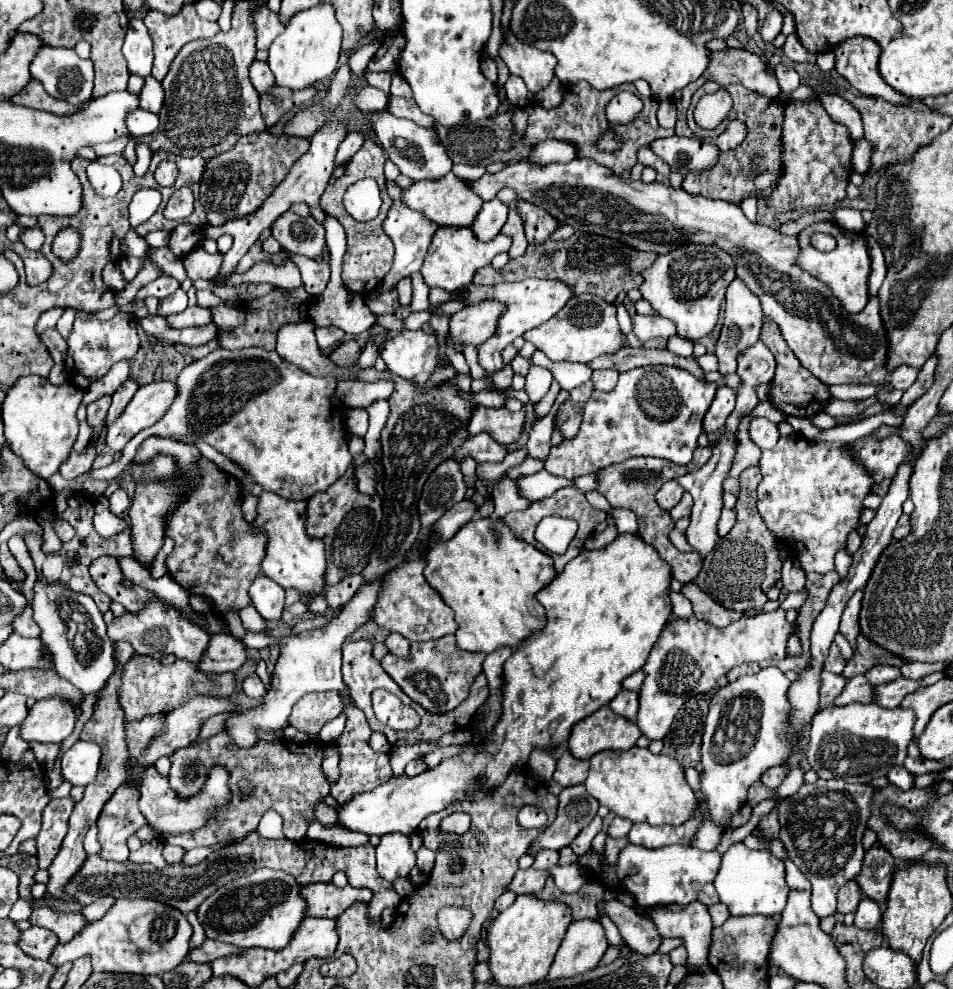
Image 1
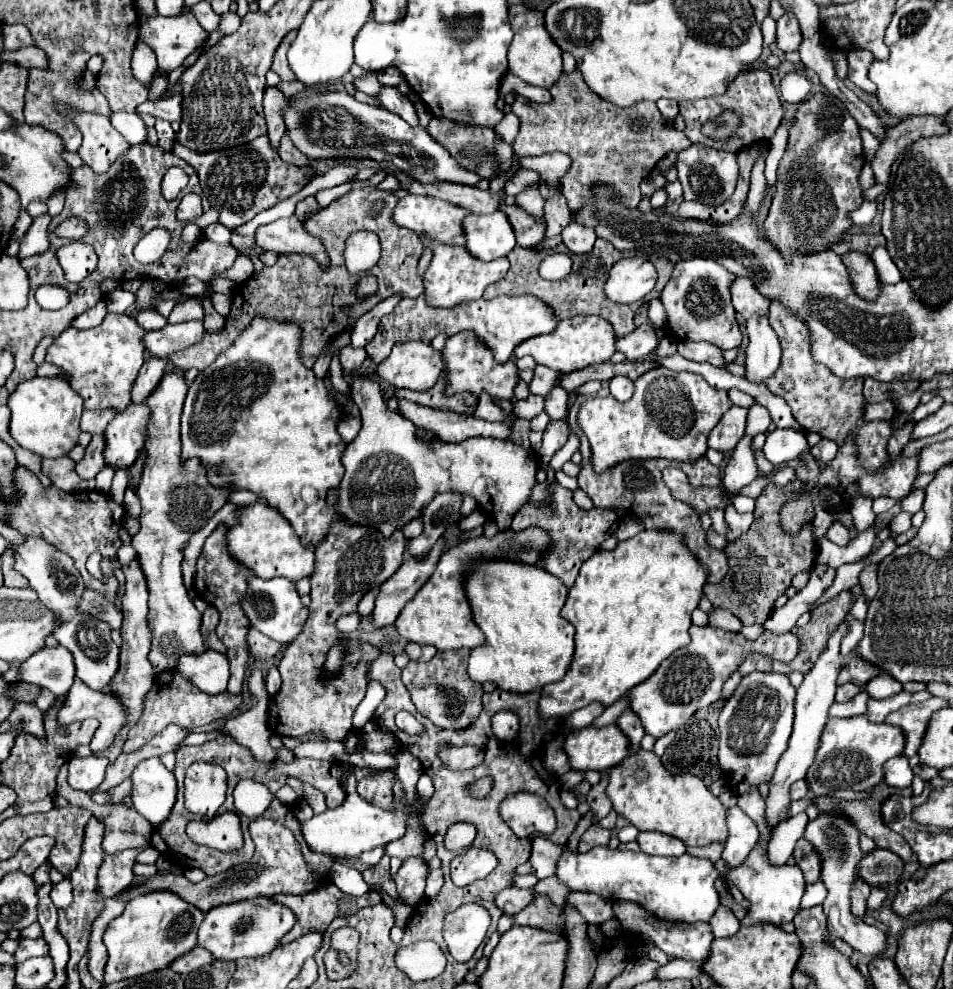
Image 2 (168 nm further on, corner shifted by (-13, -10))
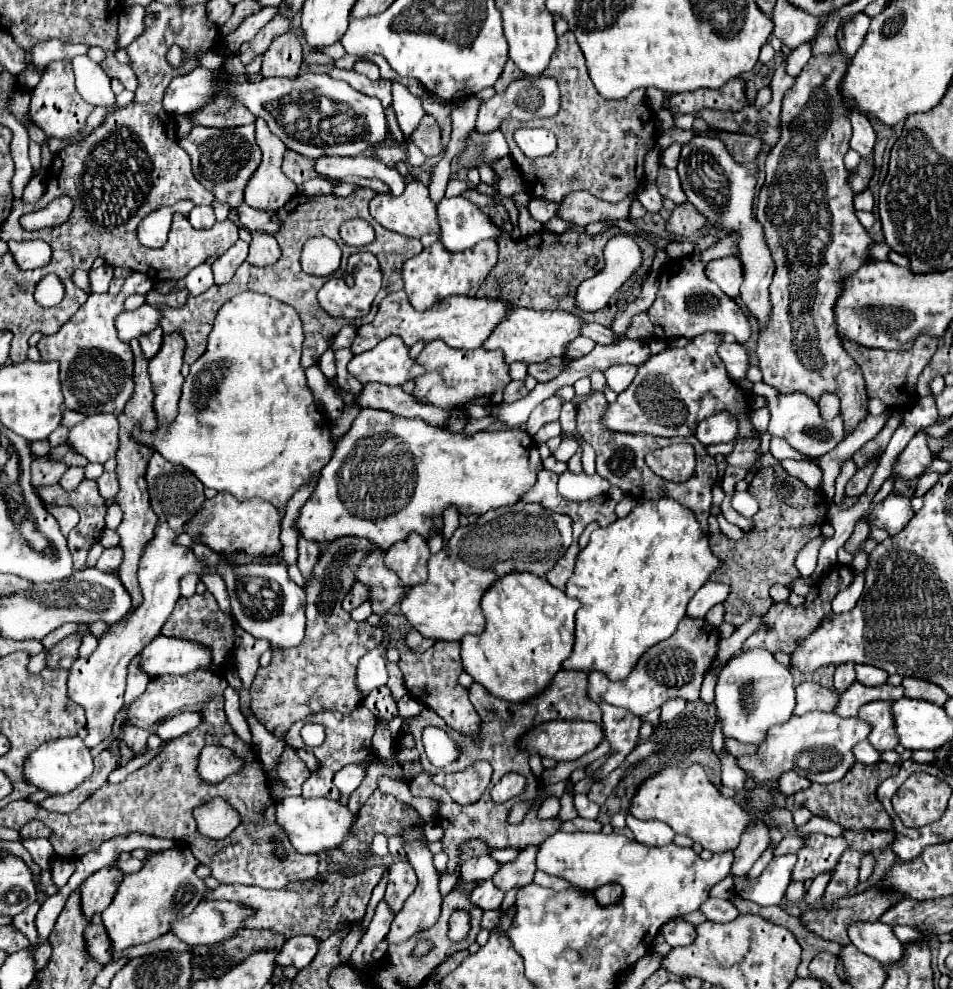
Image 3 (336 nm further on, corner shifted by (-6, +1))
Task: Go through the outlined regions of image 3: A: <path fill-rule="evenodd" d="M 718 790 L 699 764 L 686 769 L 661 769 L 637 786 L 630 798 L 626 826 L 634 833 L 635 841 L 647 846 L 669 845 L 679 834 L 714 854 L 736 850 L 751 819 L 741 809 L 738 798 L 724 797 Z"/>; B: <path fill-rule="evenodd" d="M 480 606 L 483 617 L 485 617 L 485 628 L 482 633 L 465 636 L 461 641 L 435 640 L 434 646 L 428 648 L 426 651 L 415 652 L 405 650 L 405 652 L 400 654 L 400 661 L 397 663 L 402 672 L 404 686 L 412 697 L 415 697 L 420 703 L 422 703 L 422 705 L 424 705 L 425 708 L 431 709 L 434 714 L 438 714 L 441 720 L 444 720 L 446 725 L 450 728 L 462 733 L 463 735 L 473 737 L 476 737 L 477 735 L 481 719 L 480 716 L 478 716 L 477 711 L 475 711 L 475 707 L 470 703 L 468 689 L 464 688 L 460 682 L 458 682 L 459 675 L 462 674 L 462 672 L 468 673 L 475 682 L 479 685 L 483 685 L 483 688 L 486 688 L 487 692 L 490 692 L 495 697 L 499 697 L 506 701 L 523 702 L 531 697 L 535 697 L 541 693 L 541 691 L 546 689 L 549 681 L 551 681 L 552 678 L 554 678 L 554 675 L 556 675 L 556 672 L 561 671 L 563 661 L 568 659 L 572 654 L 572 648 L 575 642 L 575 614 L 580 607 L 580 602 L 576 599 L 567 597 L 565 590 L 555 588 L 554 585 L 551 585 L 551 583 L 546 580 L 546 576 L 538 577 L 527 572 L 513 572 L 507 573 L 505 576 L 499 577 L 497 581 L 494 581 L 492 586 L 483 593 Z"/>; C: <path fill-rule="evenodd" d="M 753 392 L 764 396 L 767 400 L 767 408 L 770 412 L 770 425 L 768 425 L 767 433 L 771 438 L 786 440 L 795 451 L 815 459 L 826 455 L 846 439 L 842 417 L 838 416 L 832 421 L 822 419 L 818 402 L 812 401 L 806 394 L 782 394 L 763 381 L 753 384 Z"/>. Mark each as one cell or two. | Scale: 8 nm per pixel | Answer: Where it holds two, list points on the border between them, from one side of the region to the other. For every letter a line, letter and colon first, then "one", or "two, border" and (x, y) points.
A: two, border (628, 814), (641, 819), (654, 819), (665, 822), (675, 833)
B: two, border (459, 641), (460, 660), (464, 671)
C: one

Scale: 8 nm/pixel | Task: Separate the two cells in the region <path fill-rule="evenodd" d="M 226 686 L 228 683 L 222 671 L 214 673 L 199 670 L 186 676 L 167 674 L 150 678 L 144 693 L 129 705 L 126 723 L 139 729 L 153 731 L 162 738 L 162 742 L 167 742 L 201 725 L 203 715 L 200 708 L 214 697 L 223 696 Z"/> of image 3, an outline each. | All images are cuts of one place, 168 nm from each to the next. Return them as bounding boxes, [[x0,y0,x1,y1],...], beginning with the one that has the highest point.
[[126,670,228,731],[153,709,203,742]]

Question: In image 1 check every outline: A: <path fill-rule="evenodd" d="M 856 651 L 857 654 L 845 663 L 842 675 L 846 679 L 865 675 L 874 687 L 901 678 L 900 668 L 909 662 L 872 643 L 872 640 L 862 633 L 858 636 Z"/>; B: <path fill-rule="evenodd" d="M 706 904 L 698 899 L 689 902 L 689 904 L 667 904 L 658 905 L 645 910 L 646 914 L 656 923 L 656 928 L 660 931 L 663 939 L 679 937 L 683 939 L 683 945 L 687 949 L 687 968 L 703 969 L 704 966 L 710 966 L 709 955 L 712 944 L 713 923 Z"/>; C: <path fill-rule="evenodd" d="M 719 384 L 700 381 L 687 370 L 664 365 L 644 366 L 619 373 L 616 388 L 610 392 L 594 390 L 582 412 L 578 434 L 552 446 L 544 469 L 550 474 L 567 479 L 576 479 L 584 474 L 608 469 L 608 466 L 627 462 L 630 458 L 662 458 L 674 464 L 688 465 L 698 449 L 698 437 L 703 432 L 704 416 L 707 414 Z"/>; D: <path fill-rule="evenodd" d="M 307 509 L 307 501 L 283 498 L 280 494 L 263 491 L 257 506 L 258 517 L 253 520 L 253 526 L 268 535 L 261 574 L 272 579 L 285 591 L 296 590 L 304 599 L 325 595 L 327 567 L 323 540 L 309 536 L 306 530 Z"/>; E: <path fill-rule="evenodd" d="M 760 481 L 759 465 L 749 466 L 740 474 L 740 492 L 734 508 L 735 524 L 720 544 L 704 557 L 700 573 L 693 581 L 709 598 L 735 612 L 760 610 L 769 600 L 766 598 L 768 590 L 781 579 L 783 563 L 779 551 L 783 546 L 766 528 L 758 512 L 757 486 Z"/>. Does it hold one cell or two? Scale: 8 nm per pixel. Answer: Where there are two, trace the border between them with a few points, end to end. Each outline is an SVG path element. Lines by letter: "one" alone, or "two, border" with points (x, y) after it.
A: two, border (899, 668), (895, 665), (880, 663), (874, 665), (865, 675)
B: one
C: one
D: one
E: one

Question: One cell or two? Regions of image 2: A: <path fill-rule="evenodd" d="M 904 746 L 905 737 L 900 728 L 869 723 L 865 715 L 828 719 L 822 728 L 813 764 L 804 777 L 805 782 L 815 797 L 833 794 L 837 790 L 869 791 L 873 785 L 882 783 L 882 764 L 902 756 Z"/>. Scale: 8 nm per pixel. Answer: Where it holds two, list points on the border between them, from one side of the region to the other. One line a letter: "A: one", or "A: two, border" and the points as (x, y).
A: one

